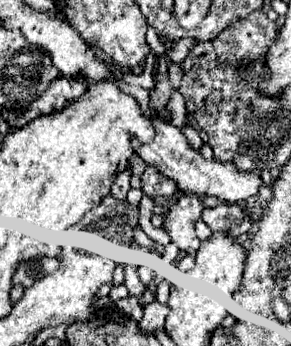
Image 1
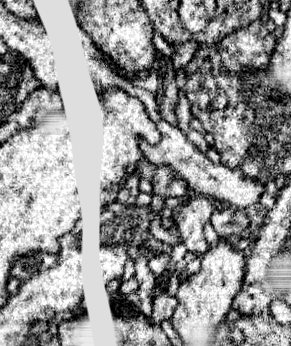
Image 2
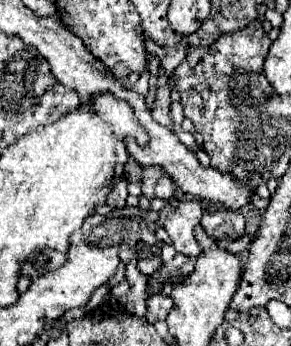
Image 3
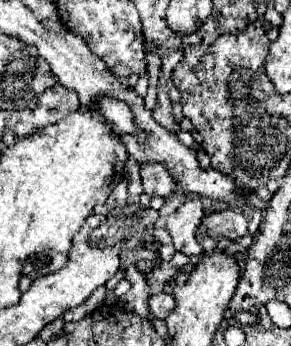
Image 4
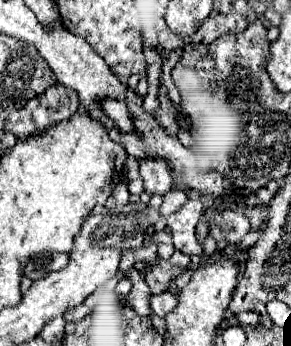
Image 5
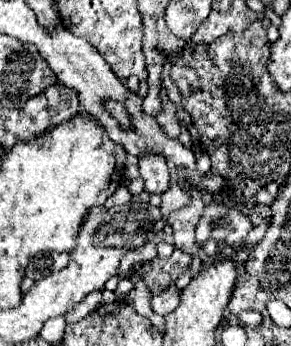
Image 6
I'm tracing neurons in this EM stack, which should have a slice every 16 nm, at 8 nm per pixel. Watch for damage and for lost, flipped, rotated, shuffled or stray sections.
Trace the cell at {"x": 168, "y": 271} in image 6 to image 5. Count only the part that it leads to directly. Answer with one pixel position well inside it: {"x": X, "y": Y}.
{"x": 163, "y": 273}

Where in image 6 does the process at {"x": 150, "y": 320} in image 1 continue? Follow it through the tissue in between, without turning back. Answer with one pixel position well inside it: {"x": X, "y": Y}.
{"x": 167, "y": 302}

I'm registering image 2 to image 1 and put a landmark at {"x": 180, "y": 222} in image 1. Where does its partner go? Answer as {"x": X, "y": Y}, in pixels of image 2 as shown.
{"x": 190, "y": 223}

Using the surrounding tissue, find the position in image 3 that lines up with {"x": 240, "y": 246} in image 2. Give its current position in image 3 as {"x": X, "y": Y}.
{"x": 236, "y": 247}

